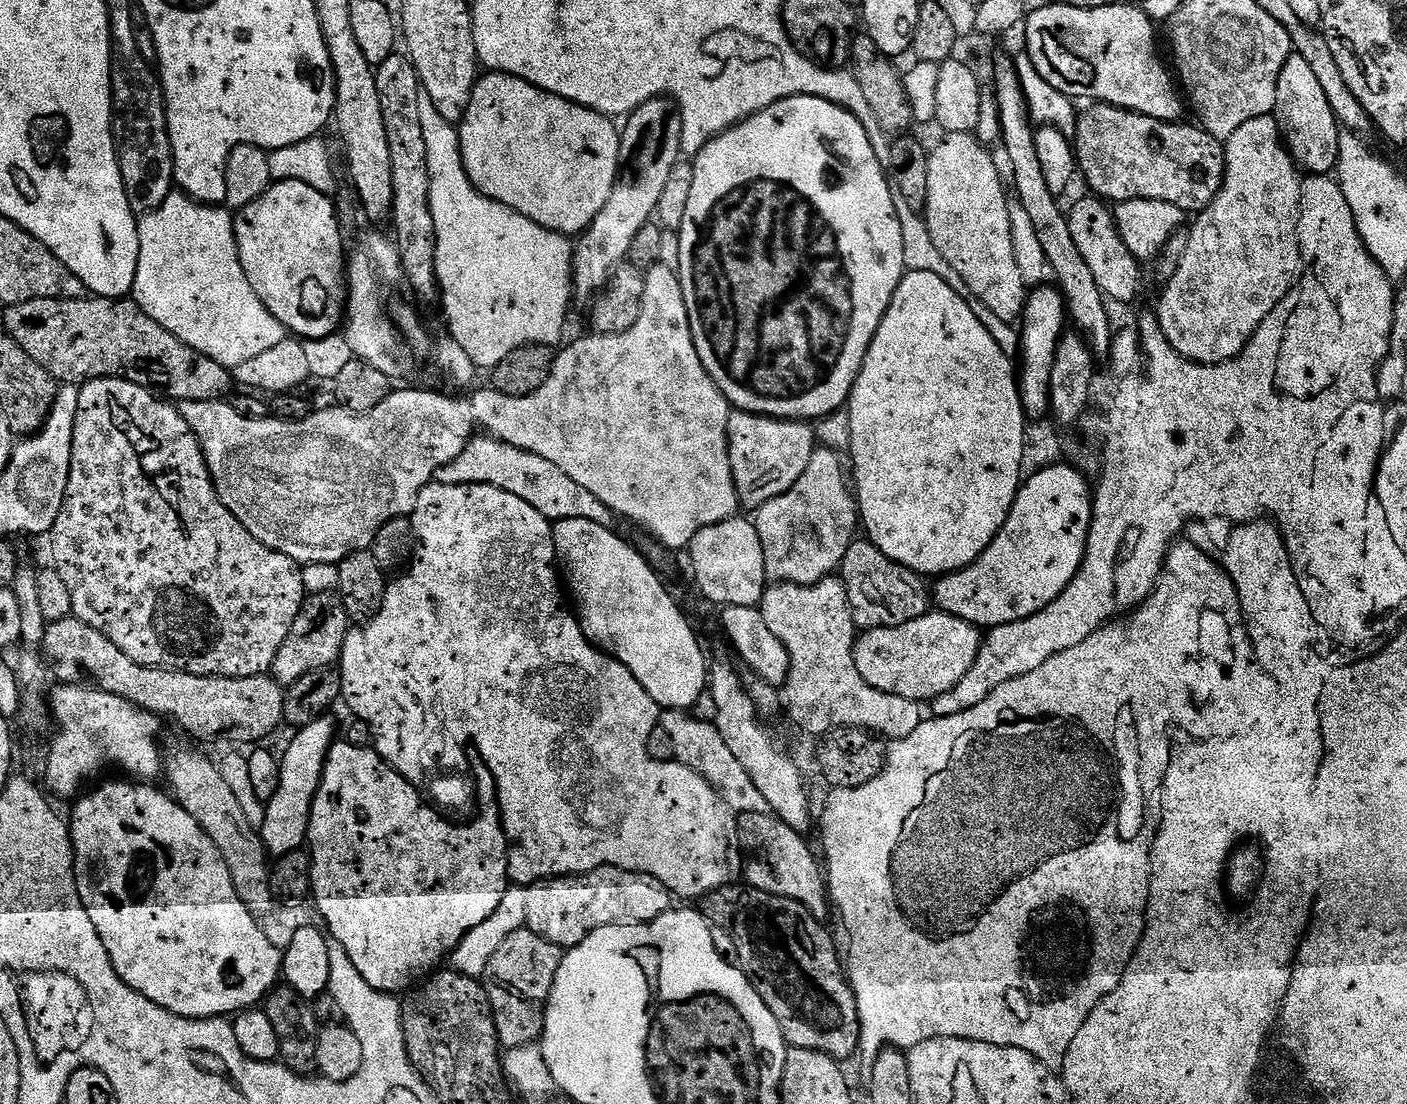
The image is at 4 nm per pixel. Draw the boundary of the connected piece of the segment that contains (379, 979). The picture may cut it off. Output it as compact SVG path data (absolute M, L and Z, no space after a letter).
M345 742L333 743L331 751L328 752L328 762L324 767L320 789L312 803L312 817L306 841L307 851L312 857L312 896L314 901L316 900L316 908L320 911L321 918L328 923L327 931L331 939L341 944L354 966L358 966L358 974L362 974L362 978L366 978L366 982L370 982L374 990L389 994L407 993L415 989L429 973L439 969L443 965L440 963L443 960L445 963L446 958L451 957L452 951L462 942L462 938L466 938L466 934L472 932L474 926L482 926L482 922L486 922L486 918L490 918L490 914L498 910L510 887L510 841L504 832L500 807L489 805L492 800L492 780L488 780L488 772L480 768L484 800L488 804L479 809L477 816L480 817L473 824L451 824L450 821L443 820L430 805L420 801L421 793L412 785L411 779L407 775L399 775L404 774L391 768L372 748L359 748Z

